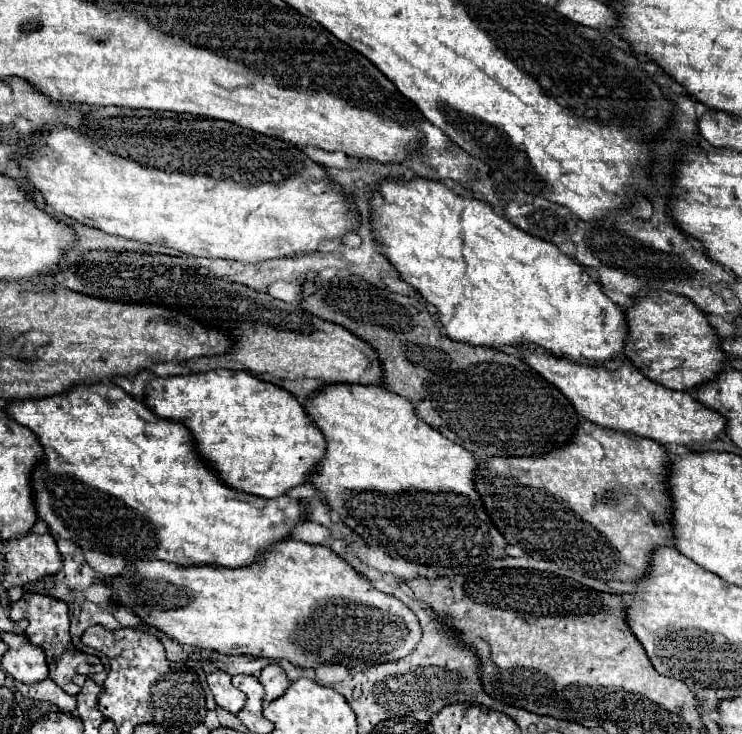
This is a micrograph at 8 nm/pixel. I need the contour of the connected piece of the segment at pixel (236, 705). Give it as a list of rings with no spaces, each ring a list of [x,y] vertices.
[[[204,662],[202,666],[204,666],[206,678],[208,678],[208,688],[212,690],[216,704],[232,714],[238,714],[240,708],[244,708],[244,704],[246,704],[246,694],[232,686],[230,674],[222,672],[220,668],[216,668],[210,662]]]

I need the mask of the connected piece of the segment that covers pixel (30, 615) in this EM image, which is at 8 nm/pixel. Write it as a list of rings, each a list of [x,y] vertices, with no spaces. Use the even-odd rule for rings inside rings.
[[[26,612],[26,620],[30,622],[28,628],[26,628],[26,636],[32,640],[32,644],[40,646],[46,654],[46,662],[48,662],[48,668],[50,668],[50,678],[68,694],[78,694],[80,688],[72,682],[72,678],[76,674],[86,674],[86,676],[92,676],[96,672],[102,672],[104,670],[104,664],[98,656],[90,656],[90,654],[84,654],[80,650],[74,648],[72,640],[70,640],[70,618],[68,618],[68,612]]]

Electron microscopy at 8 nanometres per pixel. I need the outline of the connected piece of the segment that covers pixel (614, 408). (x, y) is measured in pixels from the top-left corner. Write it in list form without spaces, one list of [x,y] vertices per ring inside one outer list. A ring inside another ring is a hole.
[[[530,348],[530,352],[522,354],[526,364],[564,392],[574,408],[578,408],[580,416],[602,428],[630,432],[658,444],[682,446],[714,442],[726,432],[726,418],[722,414],[704,406],[690,396],[690,392],[676,392],[642,376],[642,372],[632,364],[626,364],[626,360],[614,360],[612,364],[602,364],[602,368],[584,368],[562,360],[552,352],[542,352],[542,348]]]

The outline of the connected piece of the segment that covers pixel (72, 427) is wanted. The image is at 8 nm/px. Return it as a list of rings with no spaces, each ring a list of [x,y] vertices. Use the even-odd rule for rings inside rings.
[[[96,382],[96,384],[76,384],[64,394],[50,396],[50,398],[38,398],[38,400],[24,400],[24,402],[12,402],[12,406],[6,410],[8,416],[18,420],[18,424],[24,424],[44,444],[46,460],[40,464],[40,468],[34,470],[34,498],[38,502],[38,516],[52,528],[52,534],[58,538],[68,538],[76,542],[80,548],[96,550],[108,556],[122,558],[126,562],[134,560],[162,560],[162,562],[172,562],[178,566],[200,566],[200,564],[218,564],[226,568],[244,568],[260,562],[260,558],[272,550],[272,546],[284,542],[290,538],[294,528],[302,522],[306,522],[306,506],[302,506],[300,498],[292,498],[288,494],[278,496],[278,498],[260,498],[254,494],[240,492],[236,488],[230,488],[220,474],[202,460],[202,454],[198,452],[198,446],[194,442],[194,434],[190,428],[186,428],[182,422],[174,420],[164,420],[156,416],[144,402],[136,400],[134,396],[126,394],[120,386],[112,382]]]

